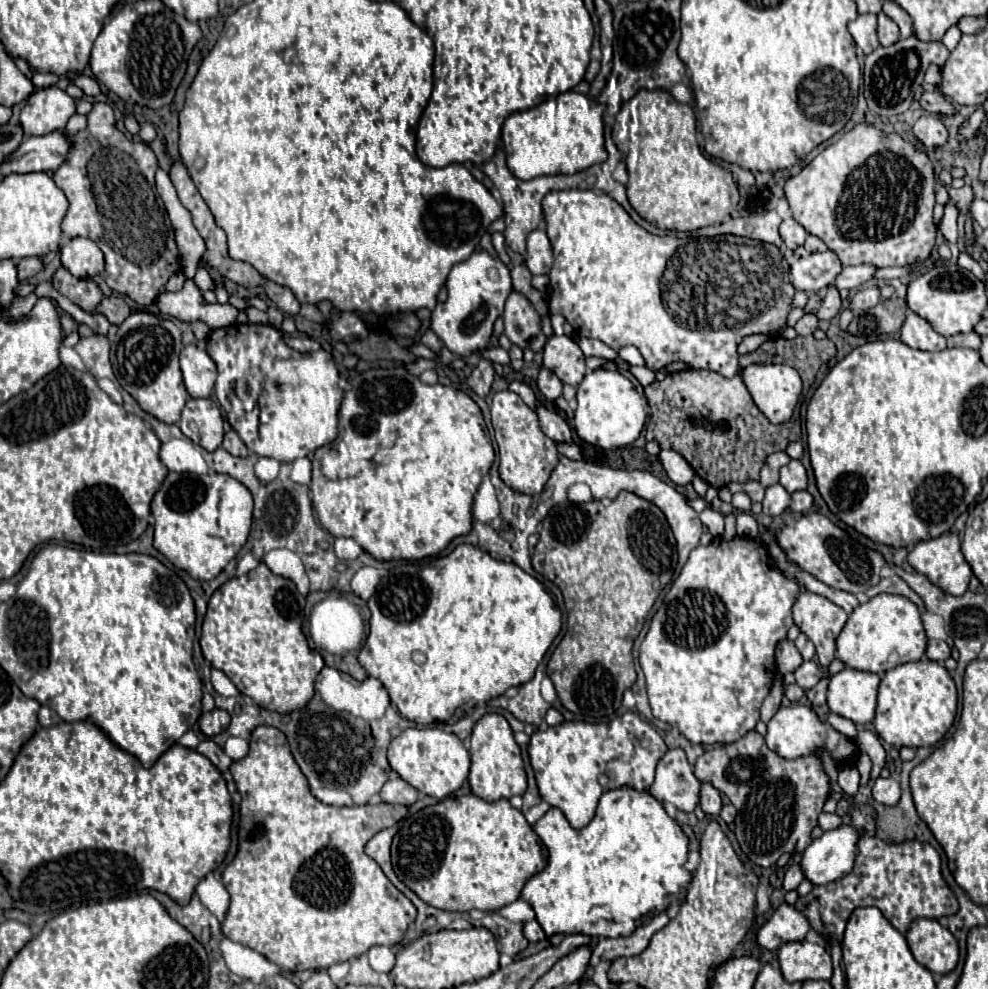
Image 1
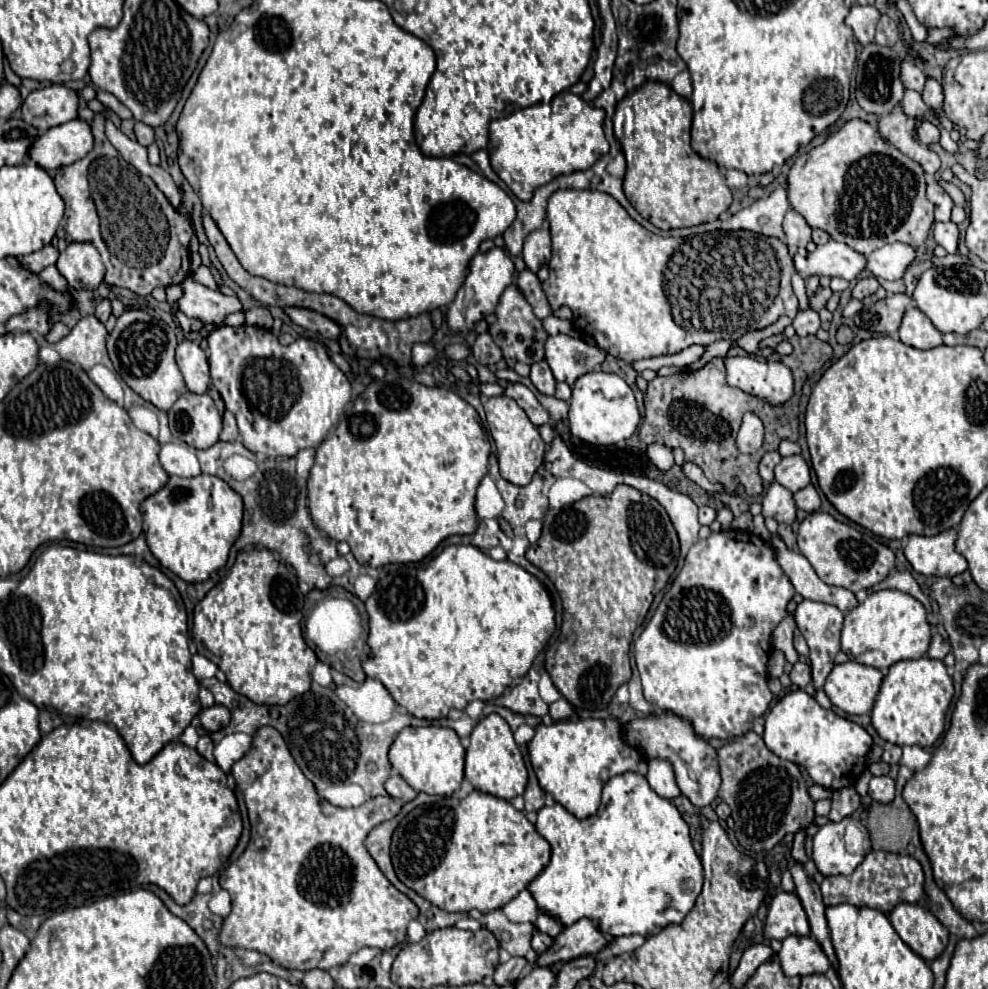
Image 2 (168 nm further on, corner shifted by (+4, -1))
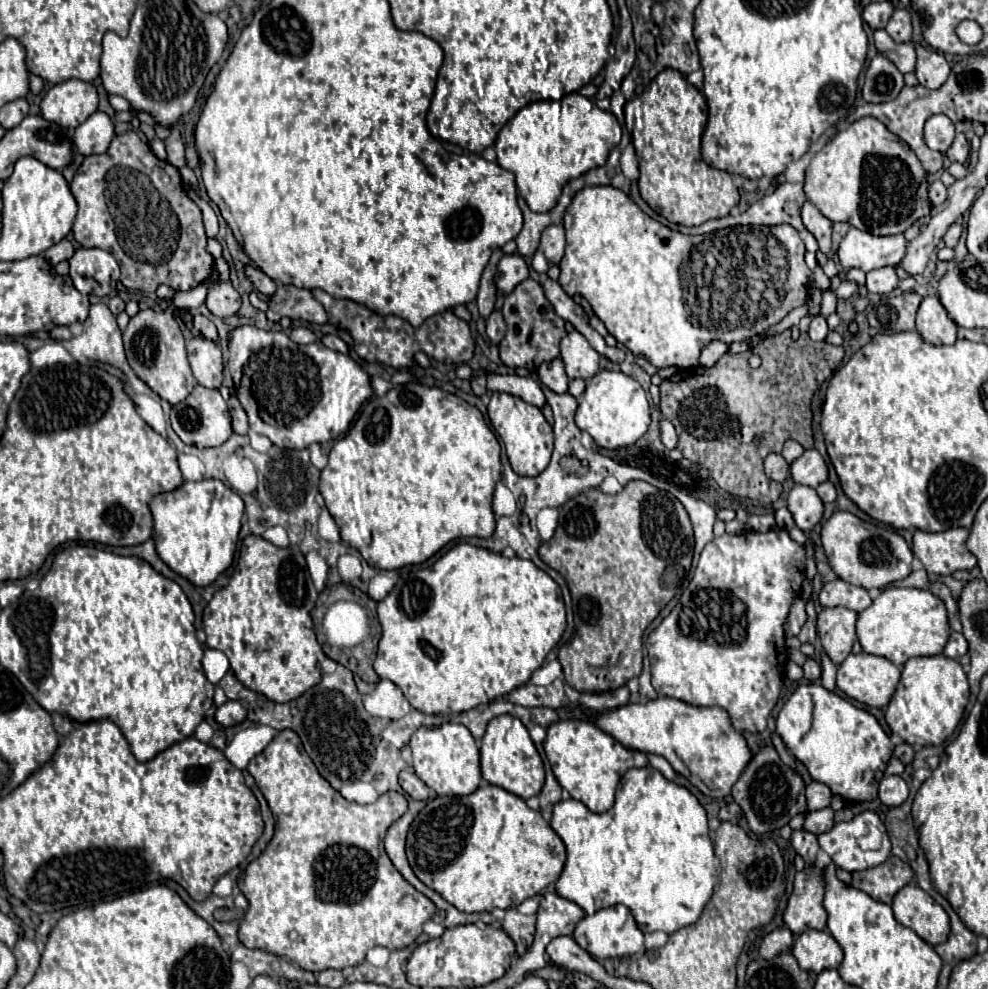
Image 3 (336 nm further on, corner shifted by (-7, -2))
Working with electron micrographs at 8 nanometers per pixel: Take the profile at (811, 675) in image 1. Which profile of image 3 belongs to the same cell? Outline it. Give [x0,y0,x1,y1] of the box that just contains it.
[803,658,821,682]

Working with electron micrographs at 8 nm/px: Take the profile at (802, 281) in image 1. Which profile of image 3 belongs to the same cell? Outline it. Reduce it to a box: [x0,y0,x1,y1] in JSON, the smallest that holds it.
[837,228,909,272]

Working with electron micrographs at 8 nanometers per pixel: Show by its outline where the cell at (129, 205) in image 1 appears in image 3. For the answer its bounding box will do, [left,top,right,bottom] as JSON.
[71,130,215,292]

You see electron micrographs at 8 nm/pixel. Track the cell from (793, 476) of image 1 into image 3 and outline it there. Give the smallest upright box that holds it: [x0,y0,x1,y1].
[791,448,829,488]

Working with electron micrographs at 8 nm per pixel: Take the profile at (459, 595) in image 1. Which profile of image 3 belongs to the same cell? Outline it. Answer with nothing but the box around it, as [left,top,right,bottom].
[373,544,565,714]

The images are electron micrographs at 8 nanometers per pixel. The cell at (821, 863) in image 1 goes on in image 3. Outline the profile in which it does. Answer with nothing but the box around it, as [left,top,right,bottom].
[817,810,891,872]

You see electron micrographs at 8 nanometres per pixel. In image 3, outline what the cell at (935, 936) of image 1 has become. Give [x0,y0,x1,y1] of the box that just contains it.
[891,882,951,946]

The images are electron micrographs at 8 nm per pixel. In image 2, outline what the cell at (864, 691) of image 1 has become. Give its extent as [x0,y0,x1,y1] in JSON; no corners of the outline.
[824,661,882,715]

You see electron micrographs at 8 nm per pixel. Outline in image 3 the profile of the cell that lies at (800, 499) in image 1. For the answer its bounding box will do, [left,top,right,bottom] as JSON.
[817,482,837,504]

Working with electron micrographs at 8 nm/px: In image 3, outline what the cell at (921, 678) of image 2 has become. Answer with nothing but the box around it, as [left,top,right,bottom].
[885,656,969,746]

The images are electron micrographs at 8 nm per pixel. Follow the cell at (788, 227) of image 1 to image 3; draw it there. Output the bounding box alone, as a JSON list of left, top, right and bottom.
[801,202,833,254]

